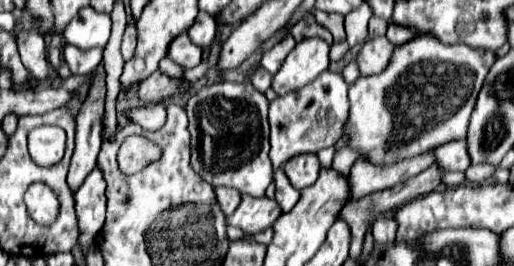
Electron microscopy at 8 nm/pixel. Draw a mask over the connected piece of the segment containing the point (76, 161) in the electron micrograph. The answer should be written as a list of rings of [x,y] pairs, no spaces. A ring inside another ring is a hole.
[[[99,63],[95,77],[89,83],[87,97],[77,113],[77,133],[75,133],[75,153],[71,159],[67,183],[73,191],[97,165],[97,155],[101,149],[101,129],[105,113],[105,65]]]

